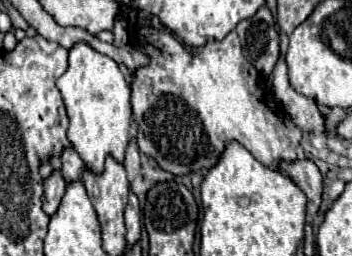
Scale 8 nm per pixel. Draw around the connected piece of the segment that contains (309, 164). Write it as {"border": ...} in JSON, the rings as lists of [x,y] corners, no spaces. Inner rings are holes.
{"border":[[[303,159],[295,163],[283,163],[281,171],[287,173],[295,181],[295,185],[299,185],[299,189],[307,195],[307,223],[313,225],[313,217],[319,211],[323,193],[323,177],[317,165],[309,159]]]}

